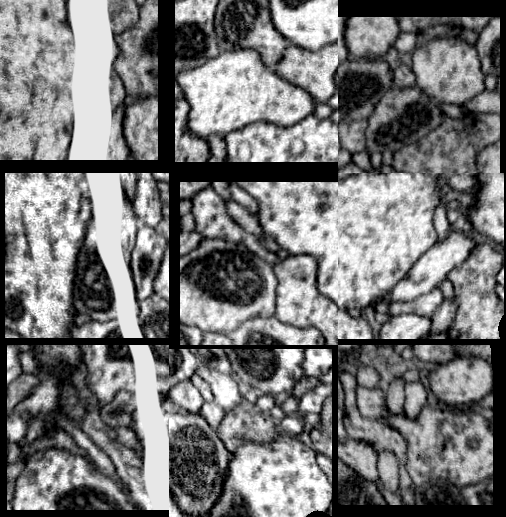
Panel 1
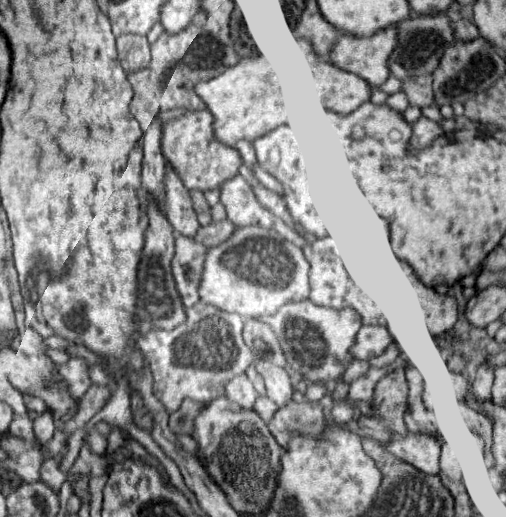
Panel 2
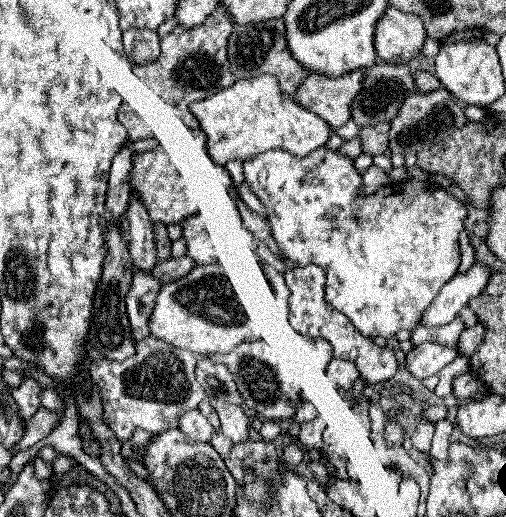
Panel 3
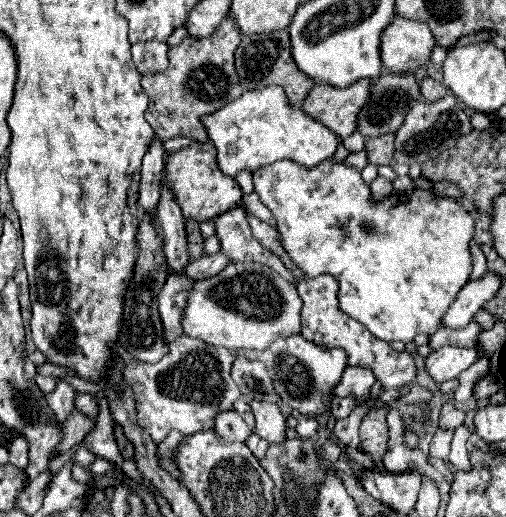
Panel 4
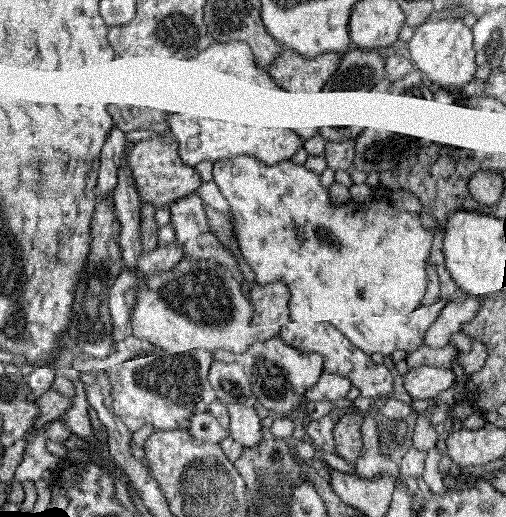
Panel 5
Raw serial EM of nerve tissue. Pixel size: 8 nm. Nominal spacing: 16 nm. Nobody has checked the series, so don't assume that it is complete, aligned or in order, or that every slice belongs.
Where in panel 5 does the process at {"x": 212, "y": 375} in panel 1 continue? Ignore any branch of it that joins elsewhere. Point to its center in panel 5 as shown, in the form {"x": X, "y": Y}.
{"x": 245, "y": 426}

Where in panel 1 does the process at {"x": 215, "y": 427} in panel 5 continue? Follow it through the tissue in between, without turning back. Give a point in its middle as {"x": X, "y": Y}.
{"x": 185, "y": 394}

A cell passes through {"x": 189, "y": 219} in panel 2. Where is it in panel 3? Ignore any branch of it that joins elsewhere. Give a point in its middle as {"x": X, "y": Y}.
{"x": 141, "y": 243}

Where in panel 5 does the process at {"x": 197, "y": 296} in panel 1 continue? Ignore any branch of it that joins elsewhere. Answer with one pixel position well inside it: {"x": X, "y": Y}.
{"x": 198, "y": 312}

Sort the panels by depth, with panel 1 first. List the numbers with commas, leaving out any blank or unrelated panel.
1, 2, 3, 4, 5

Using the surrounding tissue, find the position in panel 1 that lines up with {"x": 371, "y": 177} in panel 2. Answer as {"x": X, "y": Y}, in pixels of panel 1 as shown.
{"x": 307, "y": 213}

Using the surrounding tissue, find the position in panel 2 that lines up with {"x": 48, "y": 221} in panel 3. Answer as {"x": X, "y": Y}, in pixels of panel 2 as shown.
{"x": 69, "y": 220}

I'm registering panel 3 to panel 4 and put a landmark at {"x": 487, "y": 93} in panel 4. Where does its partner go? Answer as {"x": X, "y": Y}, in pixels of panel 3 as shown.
{"x": 480, "y": 87}

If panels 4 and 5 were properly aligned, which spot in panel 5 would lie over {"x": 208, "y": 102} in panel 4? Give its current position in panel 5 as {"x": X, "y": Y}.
{"x": 174, "y": 52}

